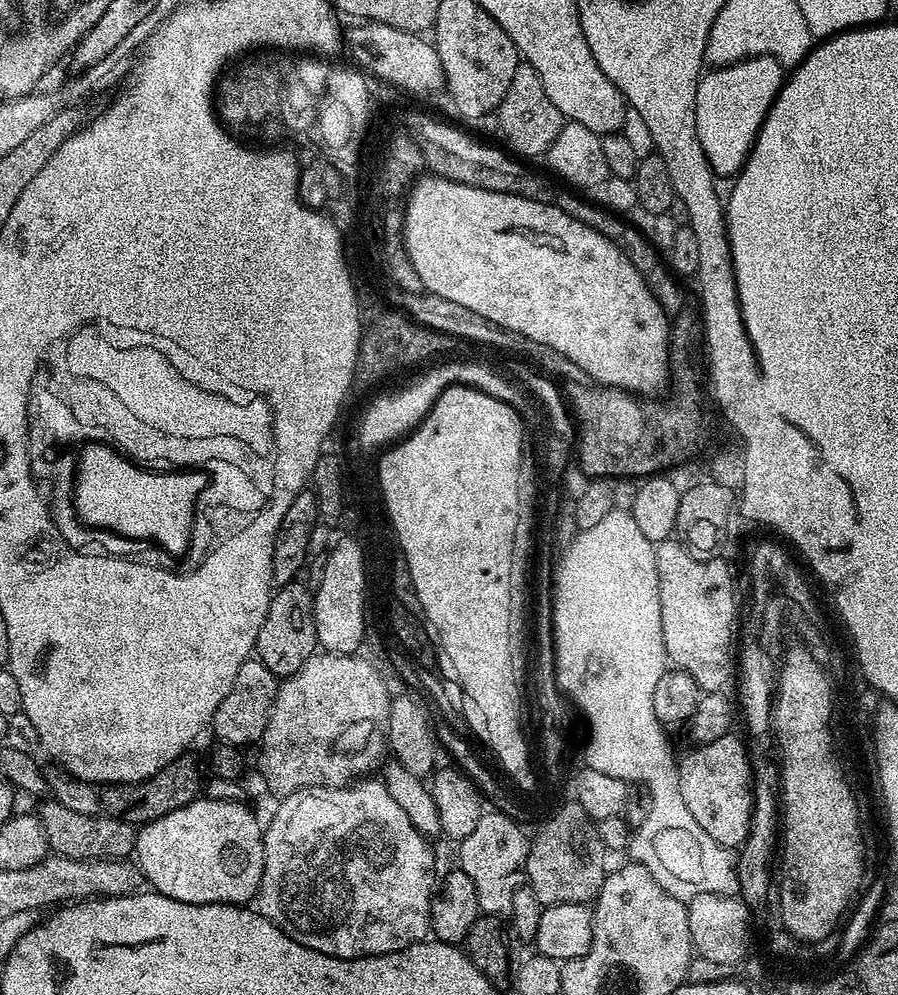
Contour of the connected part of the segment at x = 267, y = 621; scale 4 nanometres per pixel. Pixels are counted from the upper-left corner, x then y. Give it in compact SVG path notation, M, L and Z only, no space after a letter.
M303 582L281 584L273 591L272 601L266 610L262 630L254 649L255 655L277 678L292 676L317 651L316 610L313 593Z

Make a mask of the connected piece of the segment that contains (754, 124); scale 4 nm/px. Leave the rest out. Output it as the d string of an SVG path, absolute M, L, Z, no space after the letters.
M752 56L738 63L721 65L701 77L695 92L695 130L713 175L733 177L747 163L756 136L785 78L783 65L772 56Z

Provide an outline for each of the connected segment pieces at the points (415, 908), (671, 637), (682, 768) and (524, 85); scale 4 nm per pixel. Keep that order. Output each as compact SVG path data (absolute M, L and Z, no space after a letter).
M361 778L353 783L338 788L303 788L294 794L283 797L279 801L272 821L266 824L264 833L264 869L260 889L254 897L254 907L270 922L274 922L294 942L306 946L310 950L318 950L334 958L353 960L359 956L381 956L402 950L411 944L418 944L430 936L430 921L432 918L432 897L434 895L434 880L432 871L436 868L436 860L432 857L429 837L420 833L414 823L390 794L380 778Z
M673 538L664 540L661 544L655 545L656 549L656 569L658 570L658 594L660 595L660 609L662 610L662 638L664 639L664 655L669 661L672 660L677 669L686 674L690 674L690 678L694 678L694 682L698 682L701 693L711 694L721 691L725 686L724 683L734 676L734 632L732 636L732 627L738 624L738 616L736 620L736 588L732 585L732 572L728 569L728 564L724 558L714 560L699 560L694 558L692 553L684 547L679 539Z
M736 734L696 744L678 760L678 786L682 790L682 802L686 802L690 814L694 814L694 822L698 822L698 826L702 826L714 842L733 850L748 841L752 825L752 766L749 745L745 741L743 744Z
M521 62L518 70L514 70L510 90L506 90L506 98L502 98L498 109L499 116L500 132L504 135L505 142L509 144L507 147L517 157L543 157L566 123L558 106L554 106L554 102L550 102L550 94L546 94L546 86L542 86L542 78L538 78L536 71L526 62Z

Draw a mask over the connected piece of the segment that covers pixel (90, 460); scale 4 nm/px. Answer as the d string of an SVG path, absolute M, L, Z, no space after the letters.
M81 447L76 462L74 480L76 485L71 485L70 499L75 505L76 515L84 526L89 529L104 529L127 538L132 542L149 540L148 544L155 546L161 553L169 557L183 557L188 551L188 516L193 516L192 496L196 492L202 494L200 484L206 486L199 476L140 476L136 468L128 468L124 460L118 458L120 453L100 447Z

